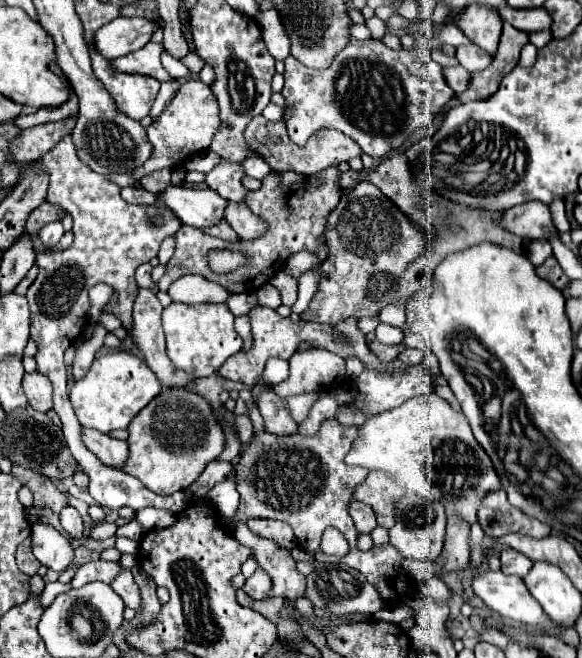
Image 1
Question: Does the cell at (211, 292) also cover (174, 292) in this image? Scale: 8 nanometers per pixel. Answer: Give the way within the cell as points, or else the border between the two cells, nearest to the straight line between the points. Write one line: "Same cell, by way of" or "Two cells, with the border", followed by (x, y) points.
Same cell, by way of (192, 290)

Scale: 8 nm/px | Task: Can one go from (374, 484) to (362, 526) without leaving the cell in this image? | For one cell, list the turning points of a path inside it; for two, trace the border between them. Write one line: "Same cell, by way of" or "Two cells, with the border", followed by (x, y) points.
Two cells, with the border (354, 499), (360, 500), (373, 508), (378, 525)

